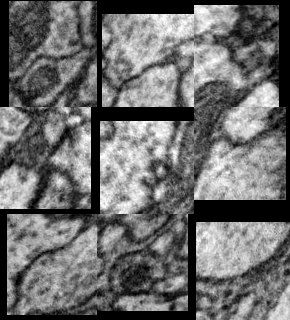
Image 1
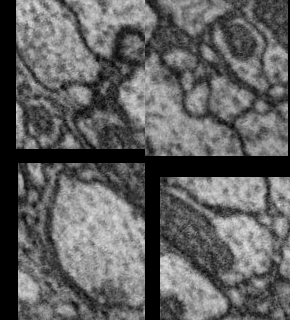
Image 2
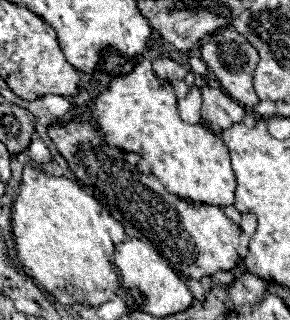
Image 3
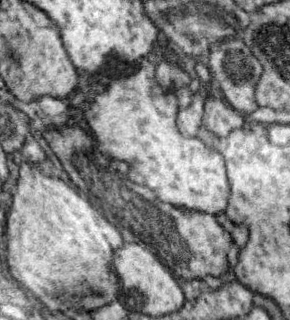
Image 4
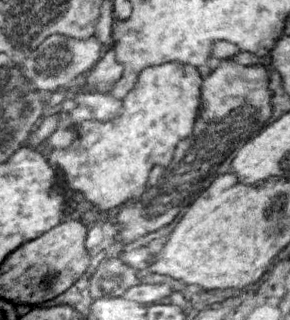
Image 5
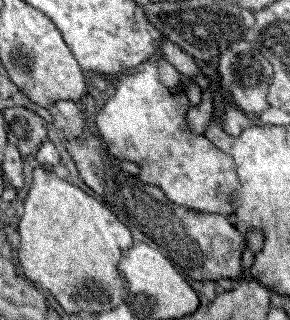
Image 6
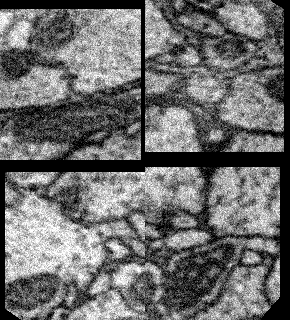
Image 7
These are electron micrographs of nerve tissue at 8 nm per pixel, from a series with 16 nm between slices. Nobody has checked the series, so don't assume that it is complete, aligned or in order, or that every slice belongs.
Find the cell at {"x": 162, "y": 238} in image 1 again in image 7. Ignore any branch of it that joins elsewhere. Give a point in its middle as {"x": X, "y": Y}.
{"x": 187, "y": 56}

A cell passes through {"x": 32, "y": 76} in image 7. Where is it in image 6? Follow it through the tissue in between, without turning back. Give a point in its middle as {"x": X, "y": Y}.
{"x": 157, "y": 291}

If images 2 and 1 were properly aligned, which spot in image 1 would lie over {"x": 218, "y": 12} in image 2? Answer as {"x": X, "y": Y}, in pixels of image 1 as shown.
{"x": 19, "y": 104}

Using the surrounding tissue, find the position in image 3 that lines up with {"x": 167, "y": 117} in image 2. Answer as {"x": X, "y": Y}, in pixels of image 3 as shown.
{"x": 163, "y": 123}

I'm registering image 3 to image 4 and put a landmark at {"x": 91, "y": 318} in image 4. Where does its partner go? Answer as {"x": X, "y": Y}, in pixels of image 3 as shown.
{"x": 94, "y": 314}

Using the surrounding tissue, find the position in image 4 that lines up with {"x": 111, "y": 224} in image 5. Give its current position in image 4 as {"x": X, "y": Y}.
{"x": 67, "y": 123}

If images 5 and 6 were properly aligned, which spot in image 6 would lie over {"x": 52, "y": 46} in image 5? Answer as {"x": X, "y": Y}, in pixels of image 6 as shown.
{"x": 261, "y": 67}

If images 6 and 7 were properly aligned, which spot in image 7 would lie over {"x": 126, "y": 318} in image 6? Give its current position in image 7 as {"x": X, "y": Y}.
{"x": 15, "y": 43}

